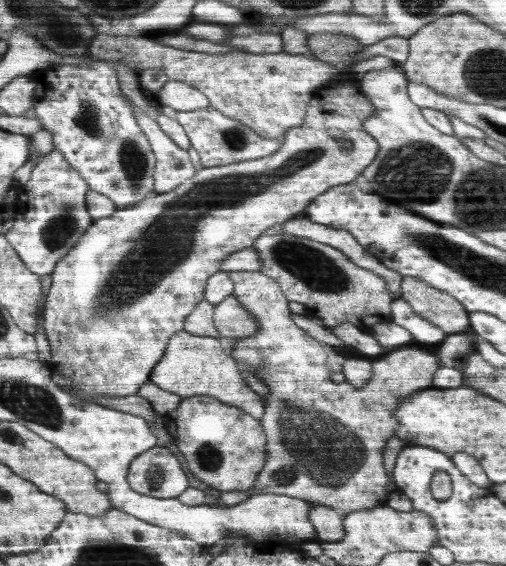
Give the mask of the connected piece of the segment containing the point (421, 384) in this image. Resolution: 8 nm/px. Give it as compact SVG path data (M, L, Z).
M230 271L228 275L237 287L234 290L235 299L249 309L250 315L254 315L260 324L258 333L232 341L228 347L238 365L254 367L258 378L268 387L265 415L259 420L268 437L268 455L265 469L262 469L254 489L244 493L220 492L219 505L236 506L258 493L276 493L316 502L345 516L354 511L373 511L388 502L388 475L383 461L386 441L396 436L400 427L394 411L400 407L402 399L412 398L414 394L433 387L433 378L442 365L441 357L421 347L396 348L377 357L372 363L370 381L361 388L346 381L334 383L326 366L324 344L297 326L289 311L289 301L277 280L260 271Z

